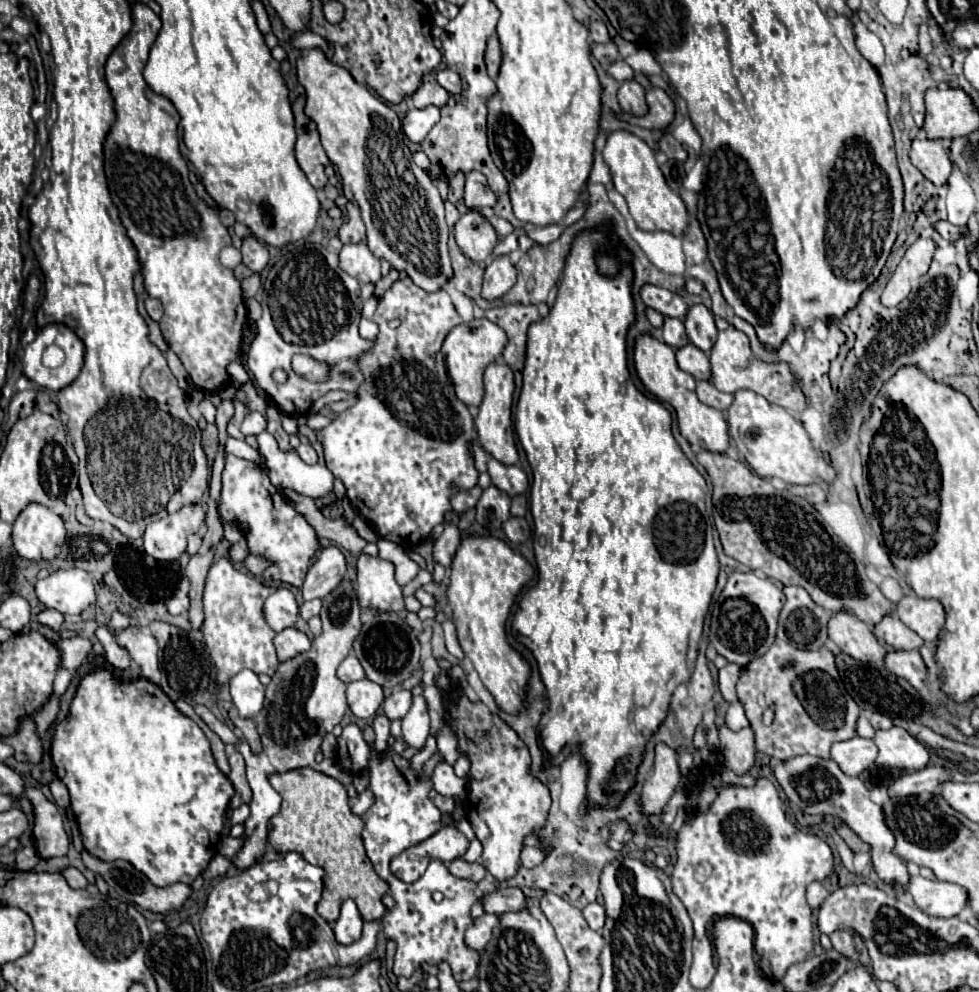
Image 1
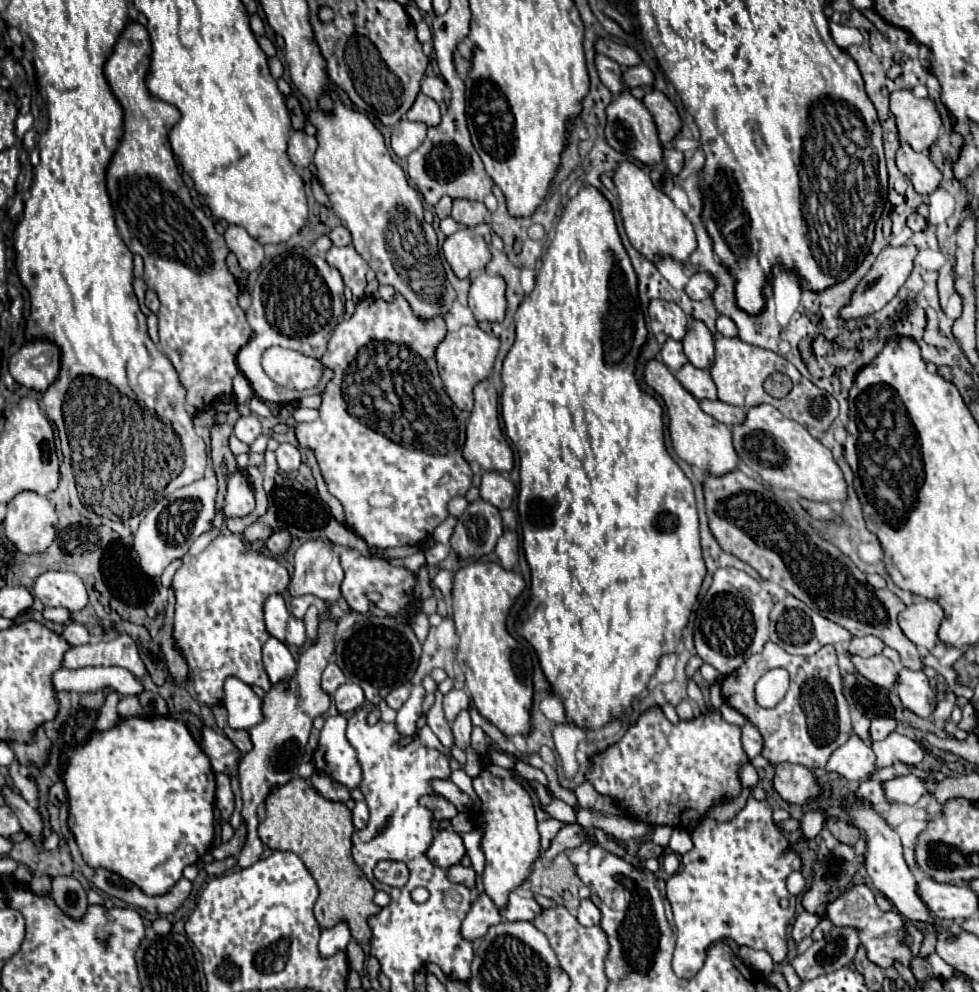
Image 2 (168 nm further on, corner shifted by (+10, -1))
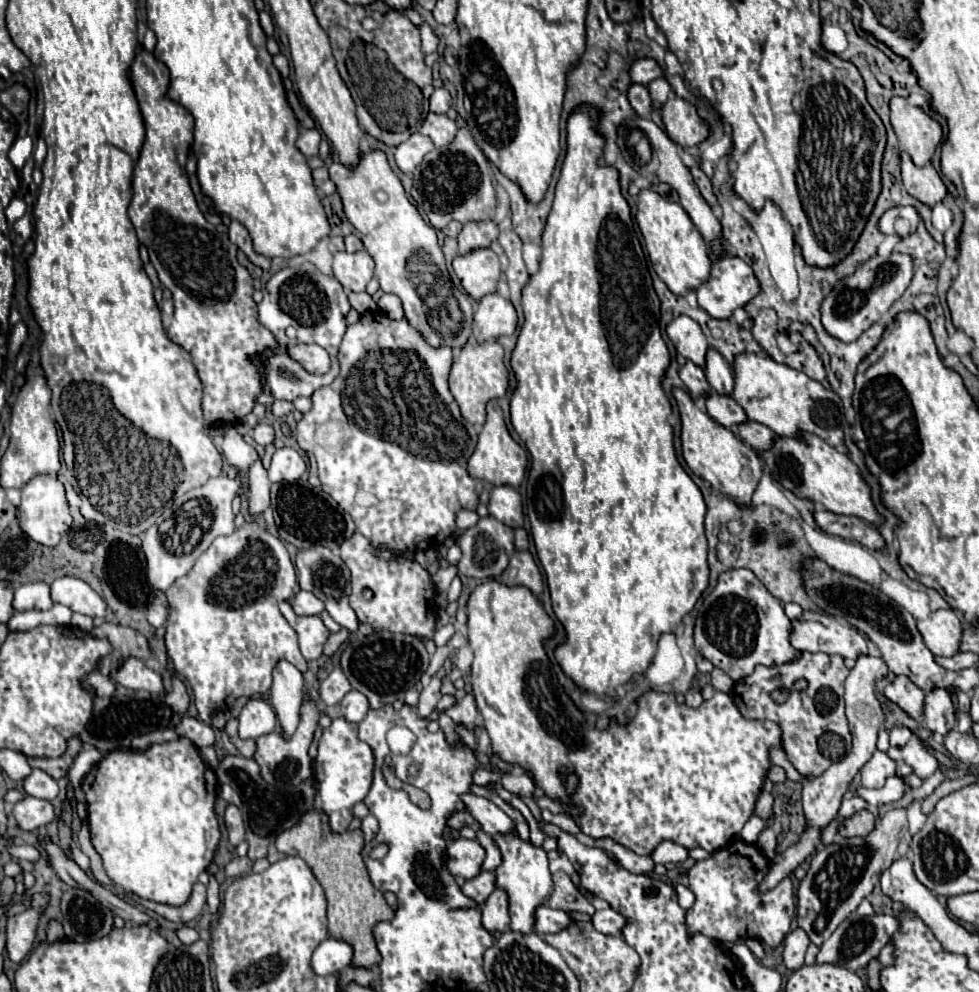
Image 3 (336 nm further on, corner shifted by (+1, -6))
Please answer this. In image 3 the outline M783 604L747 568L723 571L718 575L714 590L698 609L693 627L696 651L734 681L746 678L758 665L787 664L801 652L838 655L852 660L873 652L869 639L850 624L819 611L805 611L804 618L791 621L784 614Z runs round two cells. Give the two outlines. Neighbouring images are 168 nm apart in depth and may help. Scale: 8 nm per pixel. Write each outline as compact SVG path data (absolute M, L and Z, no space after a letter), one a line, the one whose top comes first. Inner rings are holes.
M735 568L718 575L714 590L708 594L698 609L694 623L693 643L699 656L706 658L713 666L726 672L734 681L749 676L758 665L775 666L787 664L799 656L790 642L791 620L784 614L783 602L774 598L756 575L747 568Z
M805 611L804 618L791 621L790 642L799 653L824 653L852 660L873 652L869 639L861 631L819 611Z

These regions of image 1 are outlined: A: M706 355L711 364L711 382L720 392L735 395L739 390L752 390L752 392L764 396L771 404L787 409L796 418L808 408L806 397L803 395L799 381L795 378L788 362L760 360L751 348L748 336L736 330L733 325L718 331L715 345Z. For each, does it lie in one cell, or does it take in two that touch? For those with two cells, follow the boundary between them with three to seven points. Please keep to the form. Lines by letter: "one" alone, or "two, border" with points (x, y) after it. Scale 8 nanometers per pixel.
A: one

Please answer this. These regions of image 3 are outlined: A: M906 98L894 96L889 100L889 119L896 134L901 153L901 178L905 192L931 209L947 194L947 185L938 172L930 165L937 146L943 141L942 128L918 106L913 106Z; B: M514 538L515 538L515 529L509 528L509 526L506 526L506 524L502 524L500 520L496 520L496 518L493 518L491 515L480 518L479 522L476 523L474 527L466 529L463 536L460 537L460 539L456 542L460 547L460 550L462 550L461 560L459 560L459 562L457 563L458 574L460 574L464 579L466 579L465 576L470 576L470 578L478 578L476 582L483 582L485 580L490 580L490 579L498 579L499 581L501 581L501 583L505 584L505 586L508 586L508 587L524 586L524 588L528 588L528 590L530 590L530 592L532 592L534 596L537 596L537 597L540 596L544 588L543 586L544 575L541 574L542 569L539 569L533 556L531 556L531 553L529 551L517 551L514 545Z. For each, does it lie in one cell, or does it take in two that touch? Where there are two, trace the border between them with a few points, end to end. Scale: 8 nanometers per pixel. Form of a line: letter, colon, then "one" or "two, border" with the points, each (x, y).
A: two, border (902, 152), (906, 152), (916, 165), (929, 164)
B: two, border (516, 550), (508, 564), (498, 578)

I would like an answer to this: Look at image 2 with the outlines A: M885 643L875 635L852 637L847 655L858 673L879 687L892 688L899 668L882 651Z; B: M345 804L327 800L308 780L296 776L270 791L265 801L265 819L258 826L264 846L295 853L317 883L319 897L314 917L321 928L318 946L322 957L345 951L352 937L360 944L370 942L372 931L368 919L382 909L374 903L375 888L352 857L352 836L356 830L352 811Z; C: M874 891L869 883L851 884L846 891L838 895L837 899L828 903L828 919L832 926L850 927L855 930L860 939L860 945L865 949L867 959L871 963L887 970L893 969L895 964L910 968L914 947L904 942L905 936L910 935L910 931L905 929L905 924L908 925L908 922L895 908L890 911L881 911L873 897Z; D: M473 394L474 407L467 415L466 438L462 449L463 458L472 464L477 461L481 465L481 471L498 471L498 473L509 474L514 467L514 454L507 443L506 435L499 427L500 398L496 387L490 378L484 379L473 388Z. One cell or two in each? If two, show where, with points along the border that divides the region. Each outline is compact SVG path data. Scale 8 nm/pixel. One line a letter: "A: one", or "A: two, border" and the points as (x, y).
A: two, border (848, 652), (861, 656), (880, 654)
B: two, border (321, 929), (328, 928), (339, 920), (343, 920), (352, 936)
C: one
D: one

